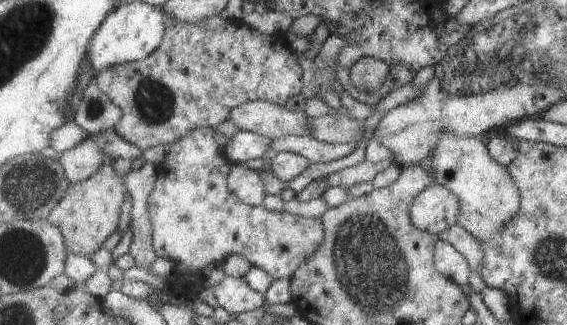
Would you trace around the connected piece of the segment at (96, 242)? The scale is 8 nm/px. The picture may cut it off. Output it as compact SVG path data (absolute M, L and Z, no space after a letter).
M108 163L90 179L71 183L66 197L56 206L49 220L63 231L70 252L97 257L104 252L104 243L118 231L122 213L130 201L125 178L118 175L113 163Z

